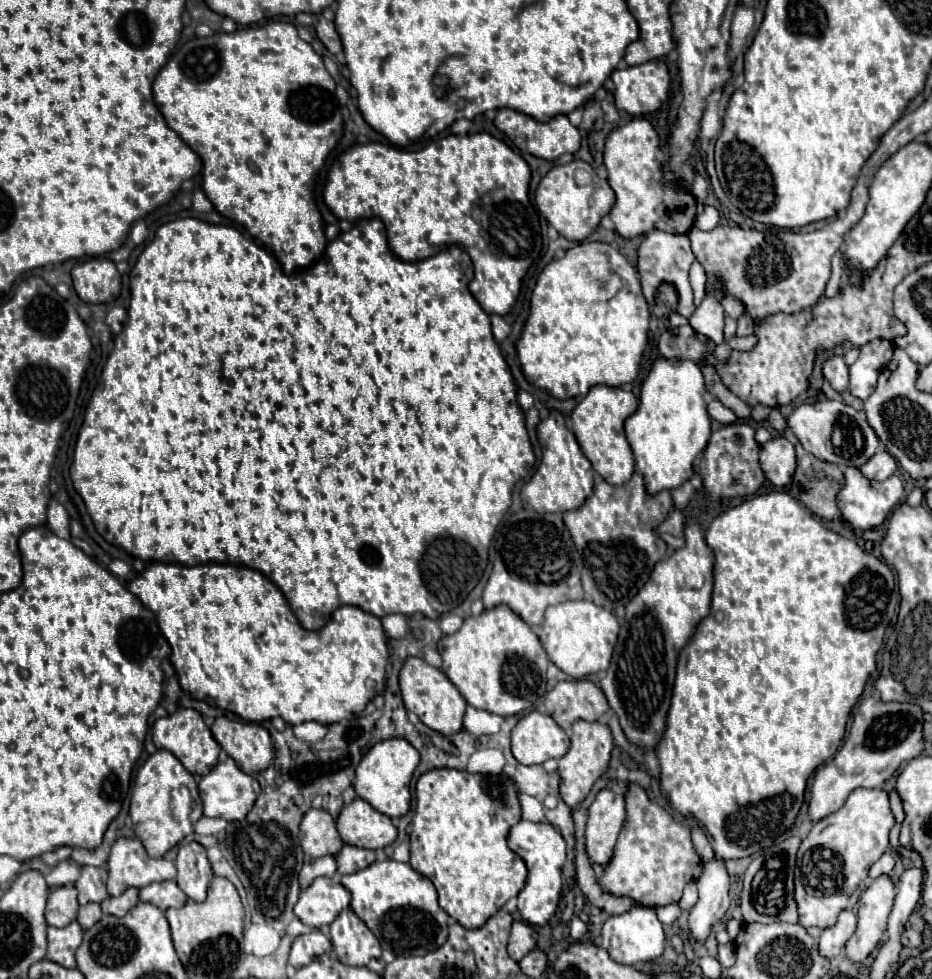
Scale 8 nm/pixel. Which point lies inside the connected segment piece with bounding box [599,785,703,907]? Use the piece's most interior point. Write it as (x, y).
(654, 859)

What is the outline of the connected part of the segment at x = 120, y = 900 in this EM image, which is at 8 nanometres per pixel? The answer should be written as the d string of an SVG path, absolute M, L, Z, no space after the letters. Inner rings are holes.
M131 887L127 889L123 895L119 897L107 897L103 903L101 903L101 909L105 915L115 915L115 917L123 917L129 909L133 909L139 901L139 889Z

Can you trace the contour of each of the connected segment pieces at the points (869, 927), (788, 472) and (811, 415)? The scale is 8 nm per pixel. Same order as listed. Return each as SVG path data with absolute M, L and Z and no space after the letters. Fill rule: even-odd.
M889 875L877 877L861 895L857 909L857 931L847 941L847 957L861 963L881 941L887 929L887 917L895 899L895 885Z
M773 435L767 443L761 445L759 465L765 477L775 485L783 487L791 483L795 473L795 447L783 435Z
M823 399L817 403L803 403L789 415L787 425L789 425L791 433L799 439L799 443L803 445L805 451L809 451L811 455L815 455L821 461L835 463L843 469L845 467L861 467L865 461L869 461L869 457L873 457L873 453L879 451L879 439L877 439L875 431L869 427L865 413L853 409L851 405L847 405L843 401ZM835 427L841 427L841 431L843 431L843 445L845 447L841 449L841 455L831 445L831 433Z

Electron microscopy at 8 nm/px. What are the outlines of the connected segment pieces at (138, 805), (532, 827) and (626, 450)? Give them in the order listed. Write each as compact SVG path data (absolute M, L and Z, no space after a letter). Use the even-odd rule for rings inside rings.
M163 749L157 751L143 763L143 767L139 767L135 775L129 815L133 821L133 831L145 845L149 857L163 857L183 837L192 833L195 823L203 815L195 777L173 753Z
M519 821L511 833L509 833L509 847L515 851L527 865L529 877L525 887L519 893L519 913L521 919L529 925L543 927L549 923L549 919L559 909L559 899L563 893L563 865L567 861L565 857L565 841L561 833L549 825L549 823L531 823L531 821Z
M595 385L571 413L573 433L583 455L591 461L593 469L611 485L623 485L633 475L635 461L623 431L623 423L629 415L635 413L635 409L637 409L637 397L633 393L623 391L621 387Z

